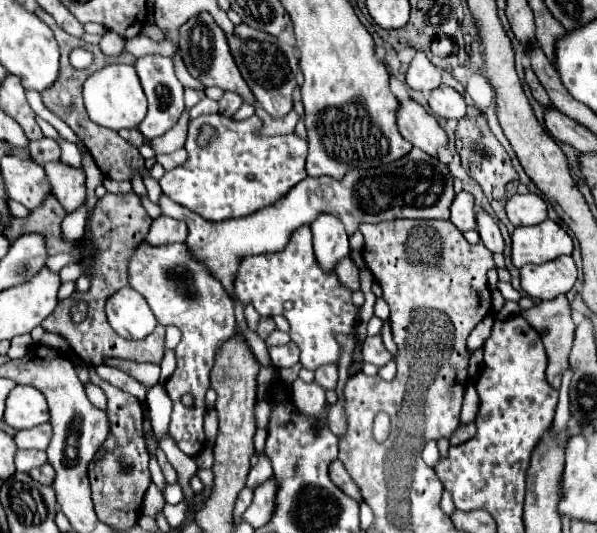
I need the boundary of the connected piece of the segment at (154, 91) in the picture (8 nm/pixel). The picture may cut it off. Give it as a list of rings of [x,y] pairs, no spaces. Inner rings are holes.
[[[143,56],[143,58],[137,60],[135,68],[137,68],[137,74],[141,78],[145,96],[149,100],[149,110],[147,110],[145,120],[139,124],[139,130],[141,130],[141,134],[145,134],[147,140],[153,140],[157,136],[163,136],[167,130],[171,130],[177,124],[181,112],[185,110],[183,86],[181,86],[181,82],[175,76],[171,58],[165,58],[165,56]]]

